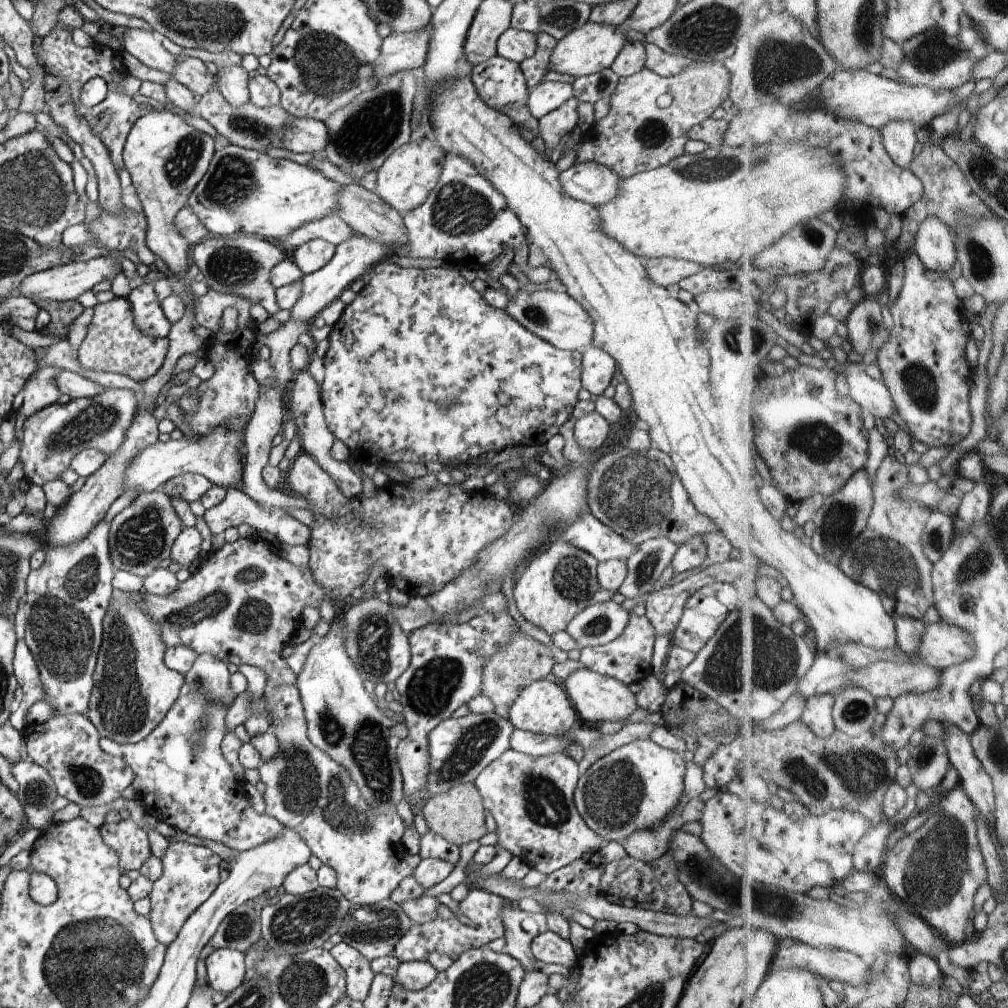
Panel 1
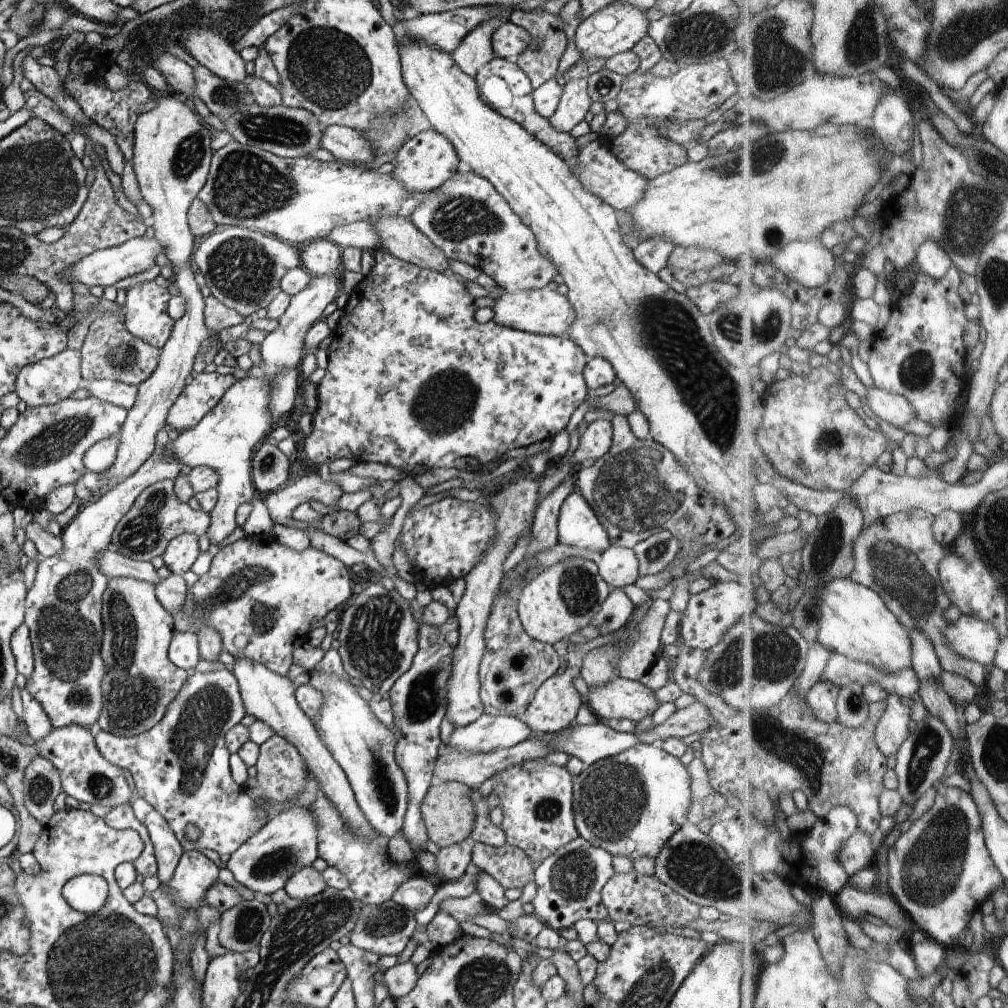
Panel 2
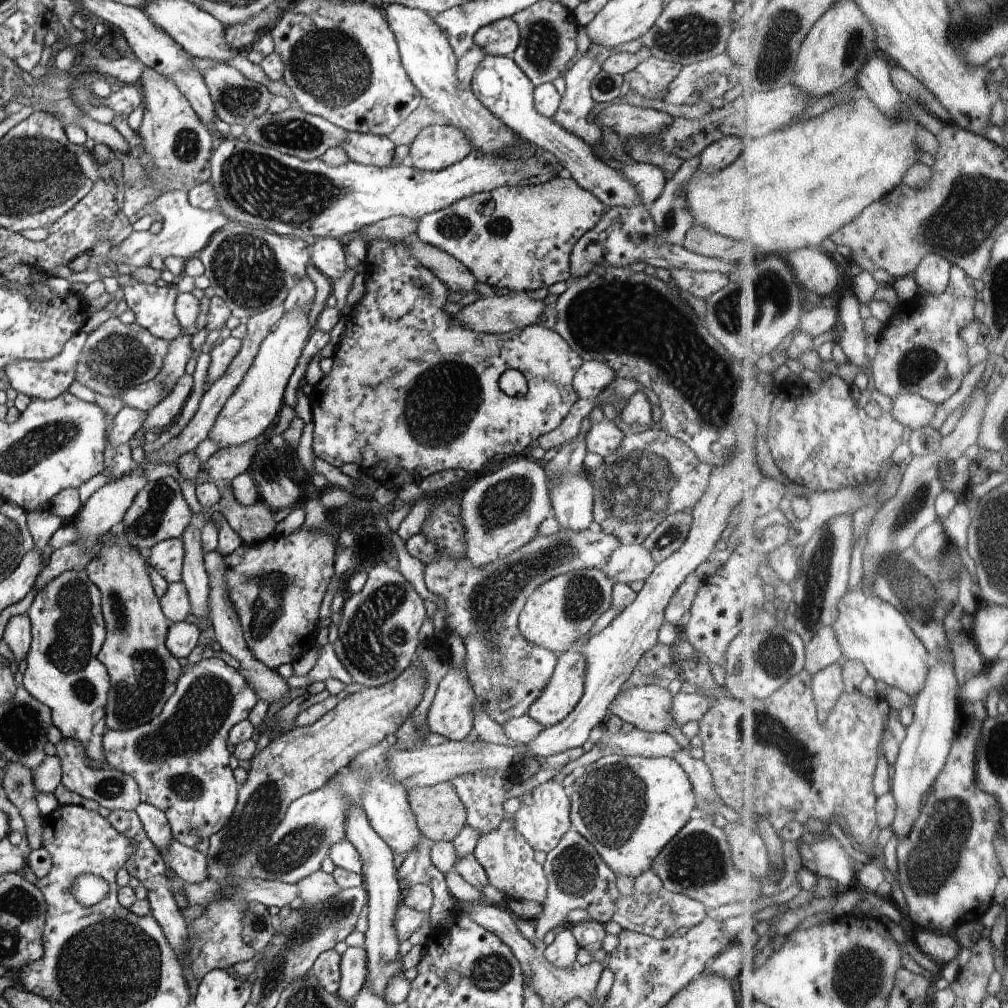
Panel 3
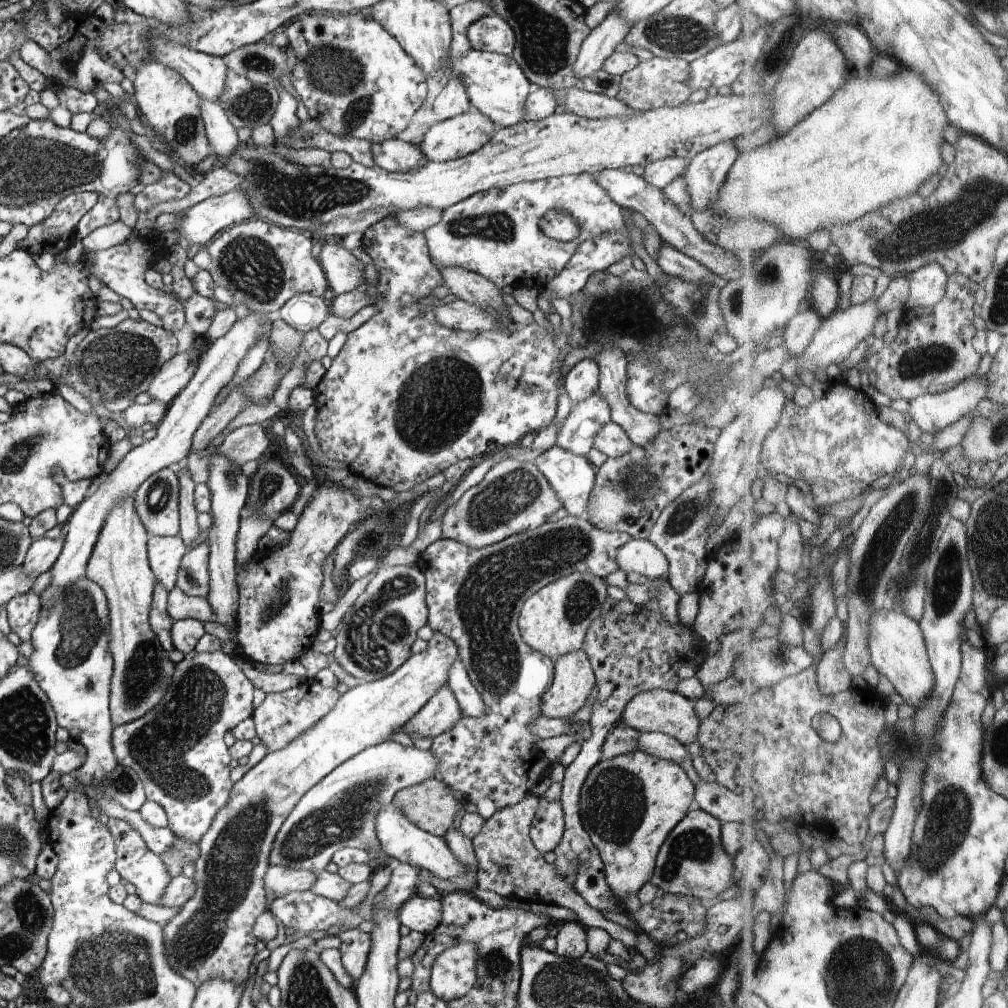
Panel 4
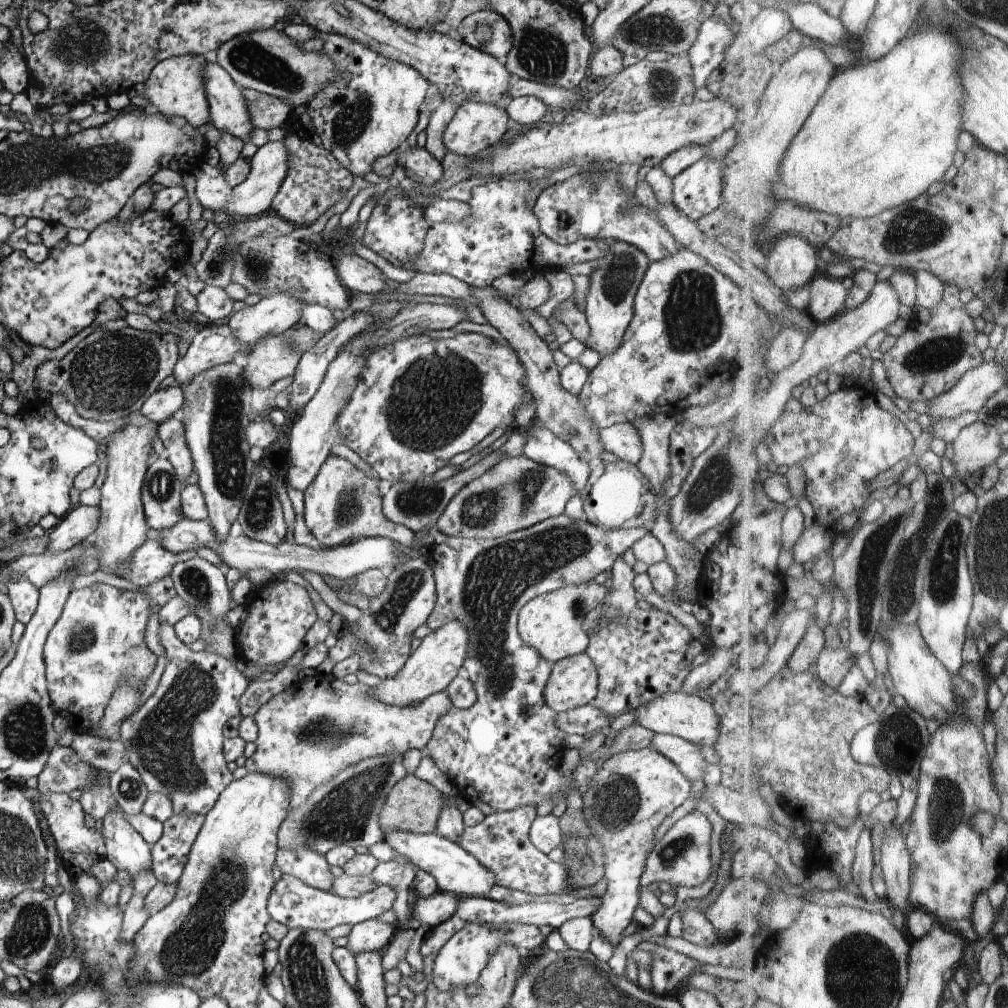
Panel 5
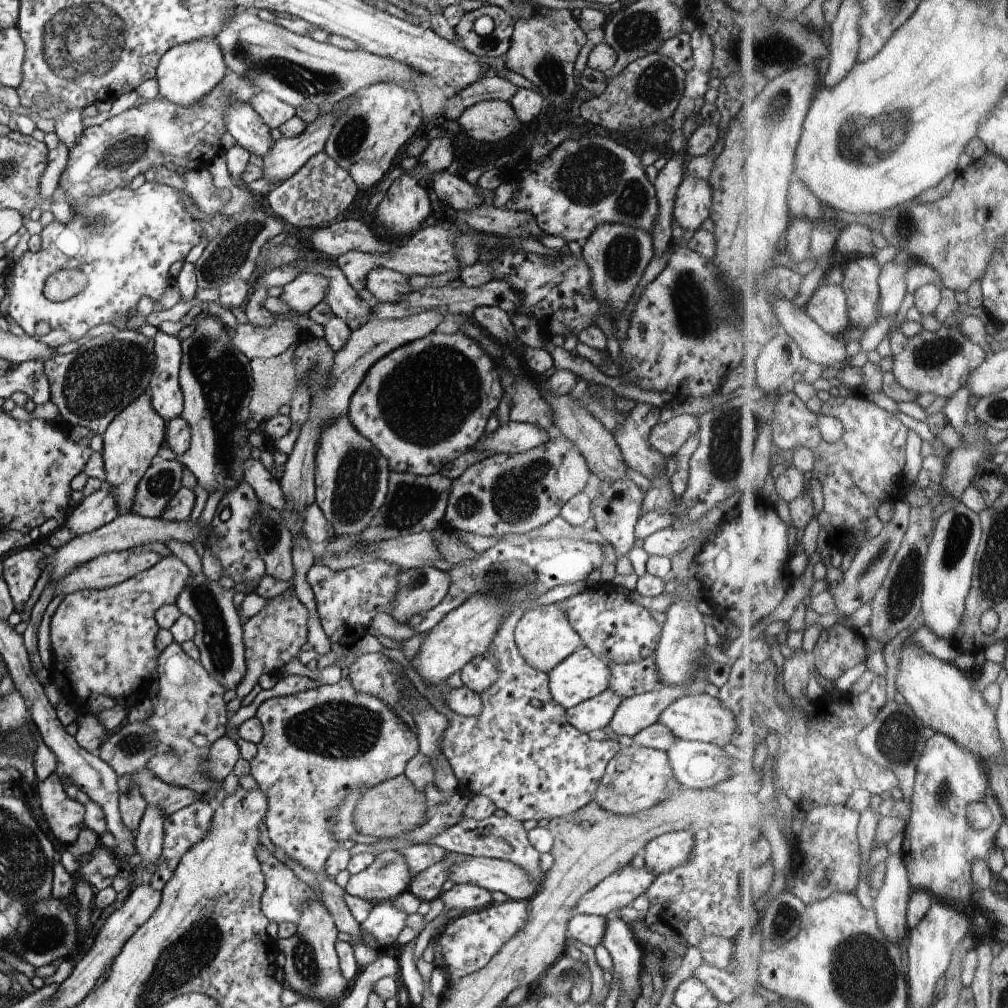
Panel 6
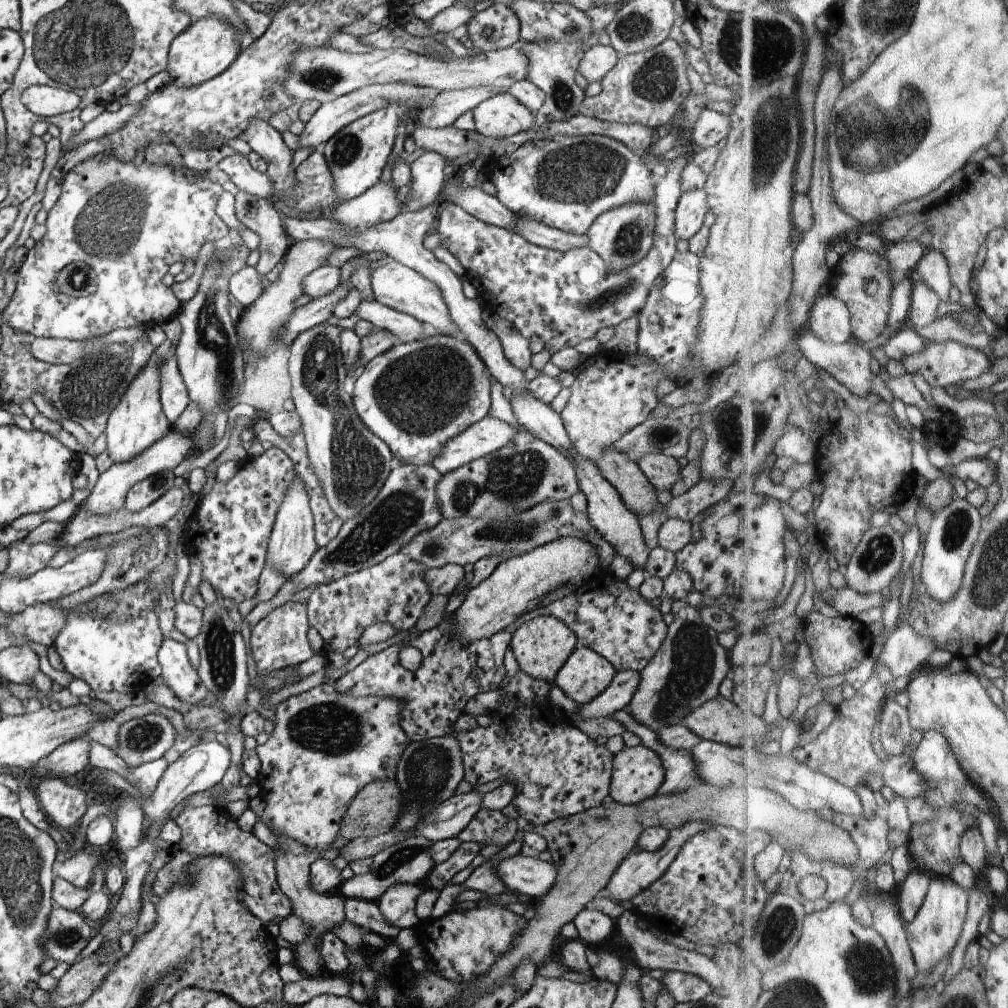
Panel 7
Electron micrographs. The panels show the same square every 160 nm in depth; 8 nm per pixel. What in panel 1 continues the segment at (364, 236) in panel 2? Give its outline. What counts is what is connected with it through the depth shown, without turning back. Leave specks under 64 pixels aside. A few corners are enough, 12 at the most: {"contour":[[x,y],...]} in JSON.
{"contour":[[338,214],[271,241],[294,250],[322,238],[336,247],[354,234]]}

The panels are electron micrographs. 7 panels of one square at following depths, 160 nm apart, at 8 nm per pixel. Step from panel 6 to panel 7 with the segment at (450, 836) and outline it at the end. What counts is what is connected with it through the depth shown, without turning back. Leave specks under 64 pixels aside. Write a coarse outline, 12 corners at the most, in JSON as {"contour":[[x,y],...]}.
{"contour":[[481,809],[461,842],[508,845],[517,827],[502,811]]}

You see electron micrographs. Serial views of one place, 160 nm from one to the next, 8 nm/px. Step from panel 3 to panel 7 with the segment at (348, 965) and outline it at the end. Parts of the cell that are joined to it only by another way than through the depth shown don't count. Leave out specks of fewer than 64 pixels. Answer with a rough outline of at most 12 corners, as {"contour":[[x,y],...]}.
{"contour":[[422,884],[389,886],[376,901],[384,918],[400,930],[421,919],[415,902]]}

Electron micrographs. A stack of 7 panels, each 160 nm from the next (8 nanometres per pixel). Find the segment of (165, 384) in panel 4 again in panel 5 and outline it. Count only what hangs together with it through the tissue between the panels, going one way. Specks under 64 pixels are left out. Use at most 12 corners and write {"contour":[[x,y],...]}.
{"contour":[[229,324],[193,336],[172,375],[183,388],[197,374],[247,354]]}

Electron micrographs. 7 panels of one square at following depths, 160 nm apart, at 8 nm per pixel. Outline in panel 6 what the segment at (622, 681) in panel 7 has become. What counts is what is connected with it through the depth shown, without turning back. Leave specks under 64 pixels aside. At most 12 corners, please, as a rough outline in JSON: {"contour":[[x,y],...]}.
{"contour":[[606,689],[566,710],[567,722],[586,734],[606,728],[622,701]]}

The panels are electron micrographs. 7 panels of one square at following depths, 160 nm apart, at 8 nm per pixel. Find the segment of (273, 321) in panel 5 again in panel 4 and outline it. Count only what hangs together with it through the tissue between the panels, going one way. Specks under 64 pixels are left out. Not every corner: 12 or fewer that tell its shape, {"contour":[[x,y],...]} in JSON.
{"contour":[[248,311],[199,360],[157,434],[130,451],[63,525],[44,607],[85,576],[109,510],[186,459],[239,362],[270,338]]}

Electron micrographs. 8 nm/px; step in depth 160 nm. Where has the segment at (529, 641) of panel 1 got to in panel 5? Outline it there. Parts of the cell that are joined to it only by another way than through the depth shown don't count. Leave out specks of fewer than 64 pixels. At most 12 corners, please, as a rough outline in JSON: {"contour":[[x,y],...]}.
{"contour":[[564,514],[426,556],[476,689],[428,754],[470,803],[537,807],[562,776],[552,665],[522,607],[610,570],[646,527]]}

